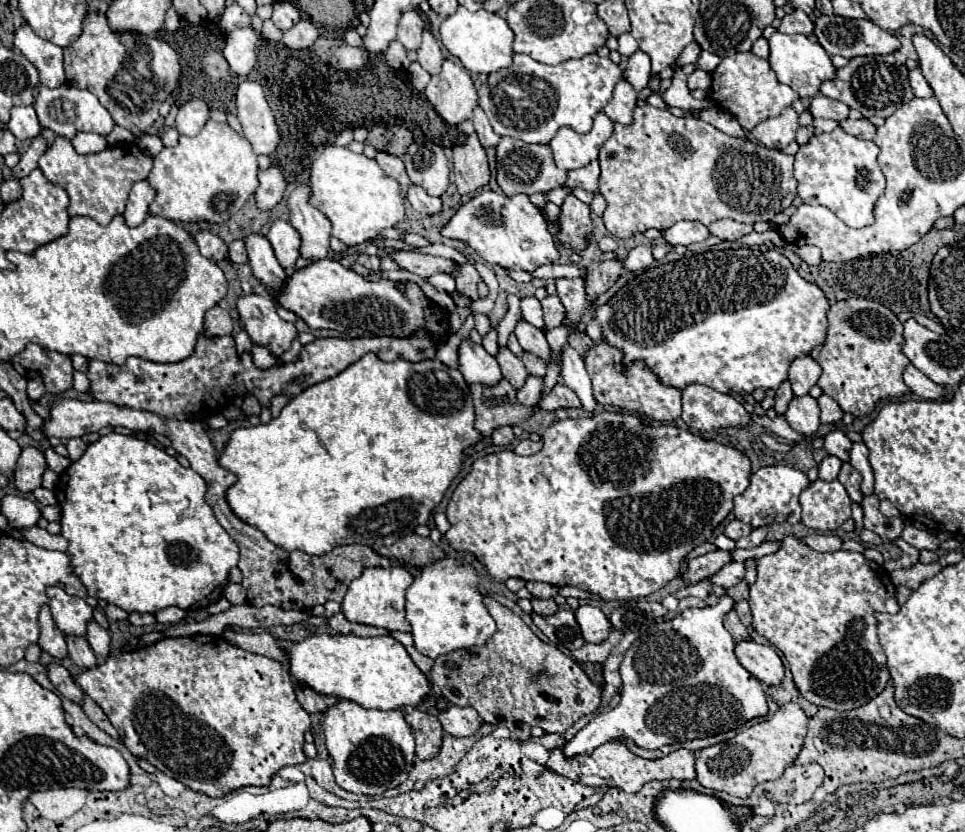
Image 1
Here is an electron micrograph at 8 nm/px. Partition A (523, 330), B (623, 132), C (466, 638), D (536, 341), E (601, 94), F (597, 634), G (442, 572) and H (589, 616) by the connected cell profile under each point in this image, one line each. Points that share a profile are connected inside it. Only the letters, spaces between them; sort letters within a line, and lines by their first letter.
A D
B
C G
E
F H

